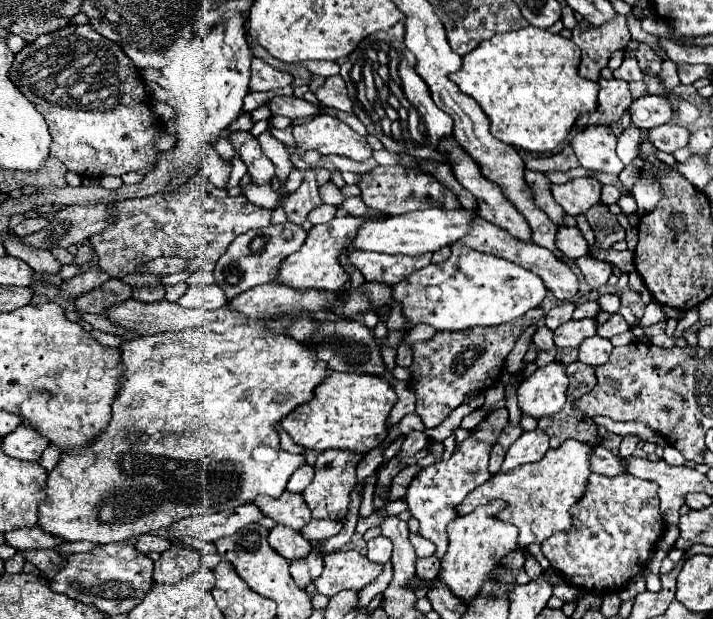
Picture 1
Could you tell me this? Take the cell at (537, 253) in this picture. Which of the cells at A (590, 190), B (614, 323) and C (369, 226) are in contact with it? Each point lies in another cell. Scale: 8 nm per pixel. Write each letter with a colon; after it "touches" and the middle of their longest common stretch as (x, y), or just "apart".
A: apart
B: apart
C: touches (468, 230)

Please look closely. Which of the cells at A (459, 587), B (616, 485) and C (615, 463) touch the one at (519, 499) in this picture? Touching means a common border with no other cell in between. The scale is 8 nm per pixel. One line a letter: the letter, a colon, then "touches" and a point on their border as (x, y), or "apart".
A: touches (497, 515)
B: touches (570, 512)
C: touches (590, 459)

